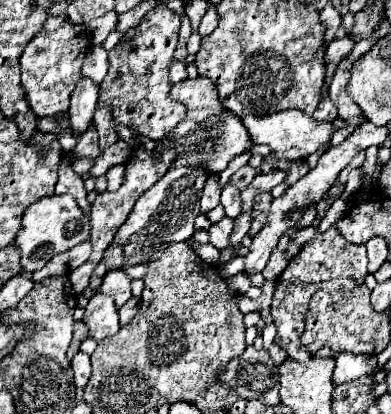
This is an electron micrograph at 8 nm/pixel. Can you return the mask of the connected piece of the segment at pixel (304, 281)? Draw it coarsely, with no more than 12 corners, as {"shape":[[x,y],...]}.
{"shape":[[336,227],[316,233],[276,279],[276,345],[290,359],[300,343],[308,303],[322,281],[364,283],[366,245]]}

